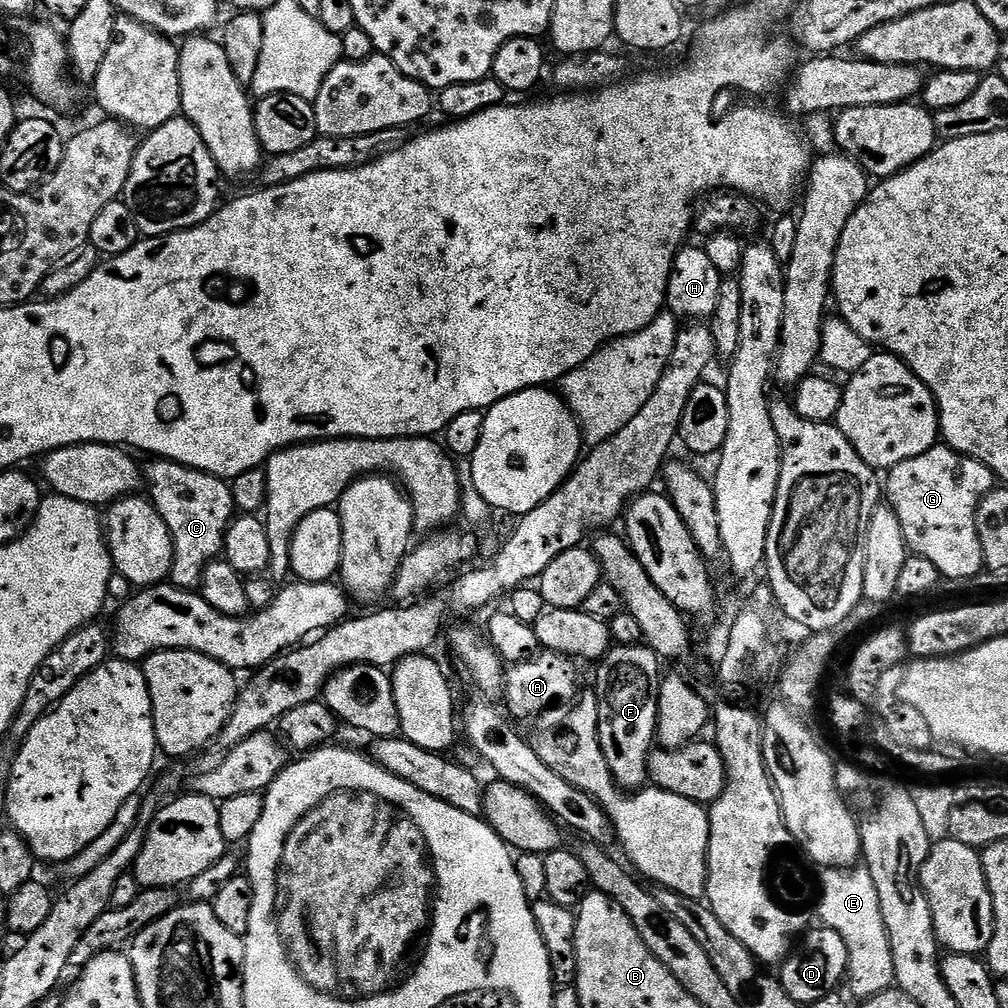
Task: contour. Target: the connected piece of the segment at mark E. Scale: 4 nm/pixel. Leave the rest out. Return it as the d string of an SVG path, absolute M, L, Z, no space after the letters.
M853 866L847 870L830 868L823 873L822 891L818 901L818 920L823 927L834 930L846 942L848 970L846 984L859 998L877 996L887 992L896 983L894 958L890 954L890 938L886 934L886 922L882 922L882 906L878 902L878 890L874 890L874 878L868 869Z

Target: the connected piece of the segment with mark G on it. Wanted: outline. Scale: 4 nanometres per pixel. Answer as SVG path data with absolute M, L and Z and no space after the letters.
M937 446L910 458L898 466L887 469L888 488L886 484L886 504L898 514L904 540L911 555L921 556L938 566L941 577L952 580L968 580L979 572L985 571L982 558L982 542L978 542L976 529L976 511L980 501L997 487L996 475L982 462L955 452L947 446Z

